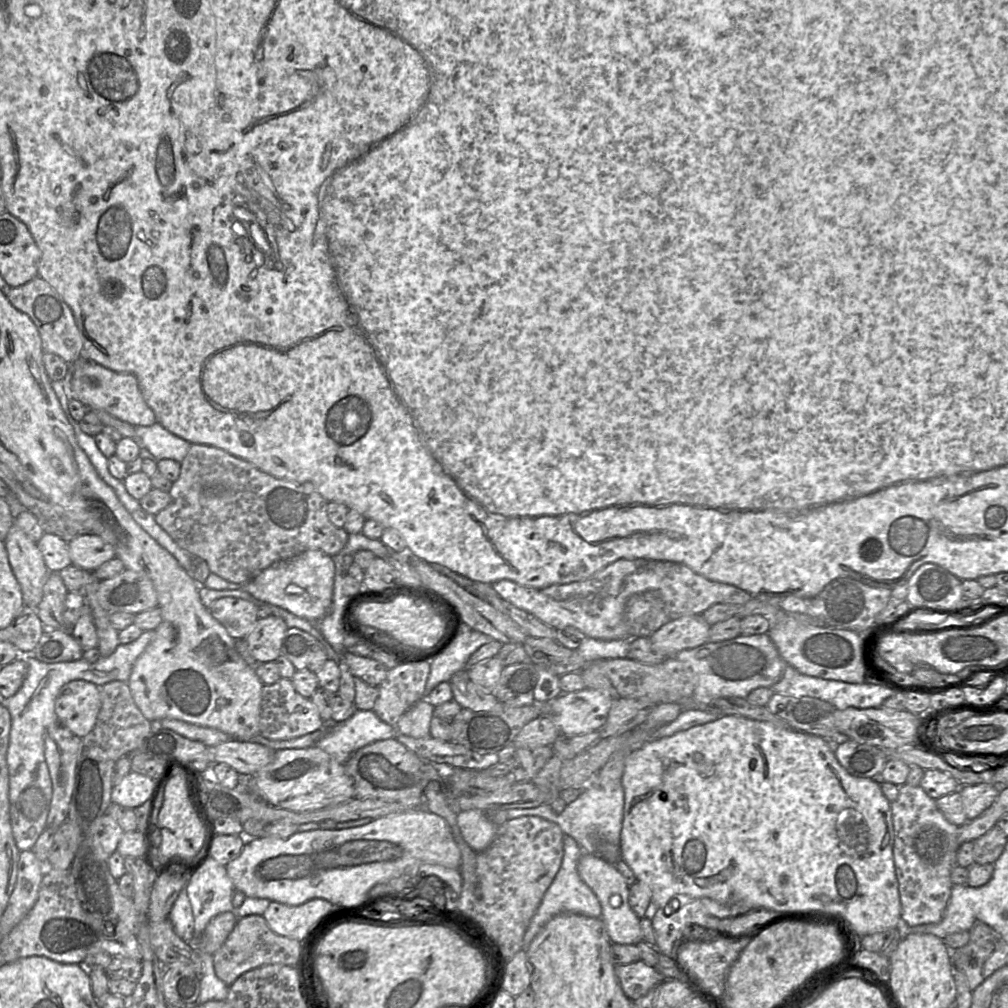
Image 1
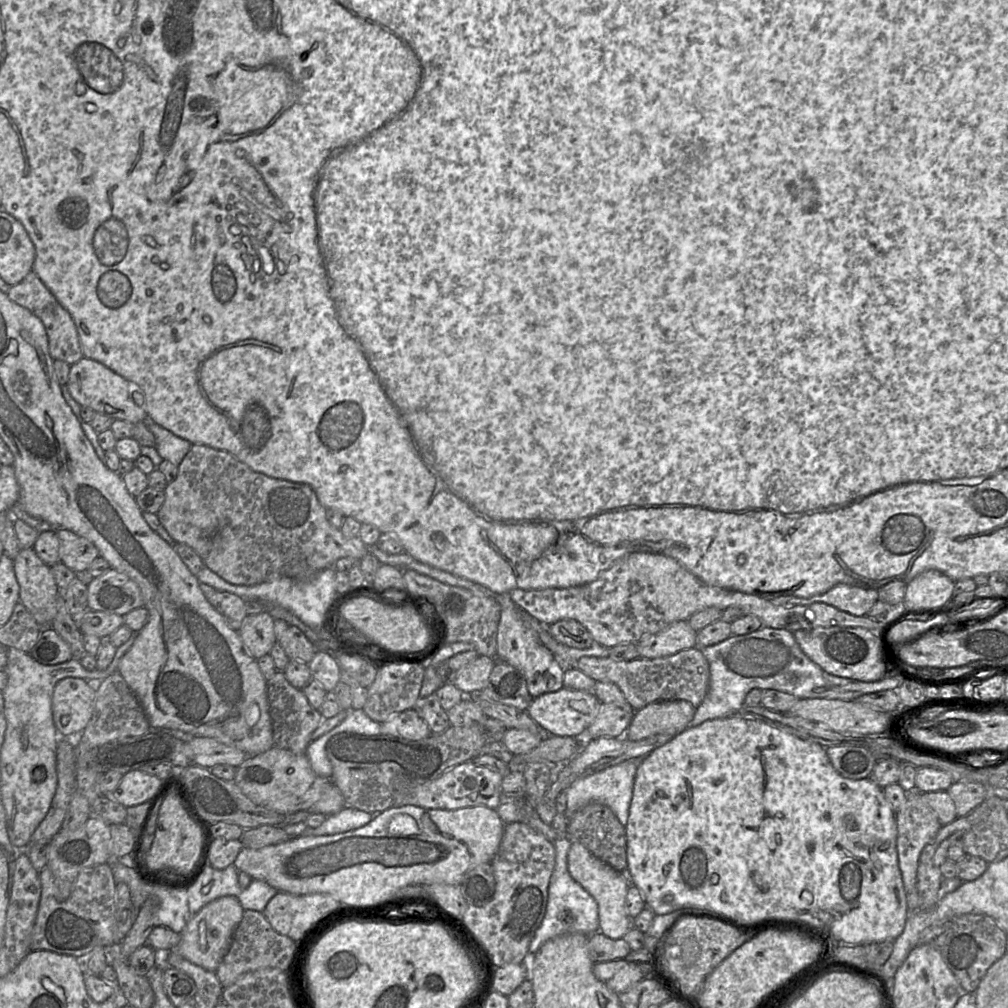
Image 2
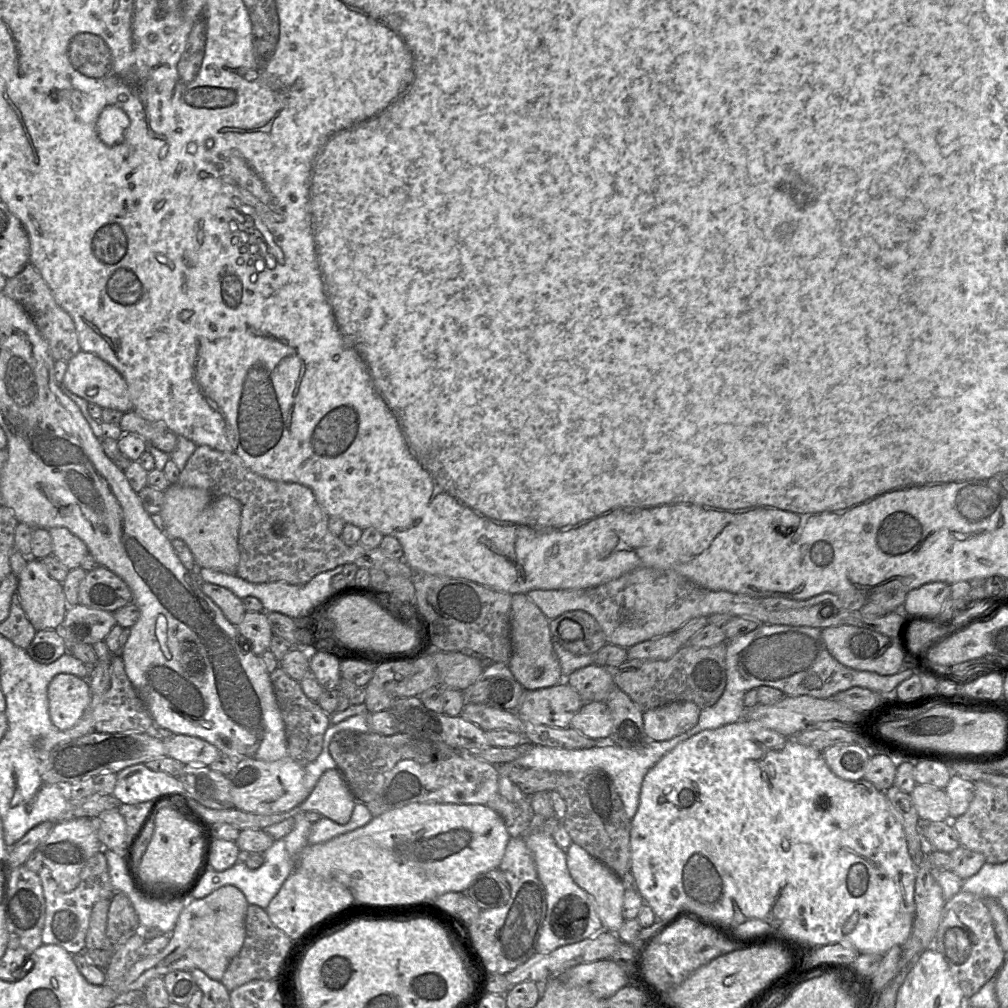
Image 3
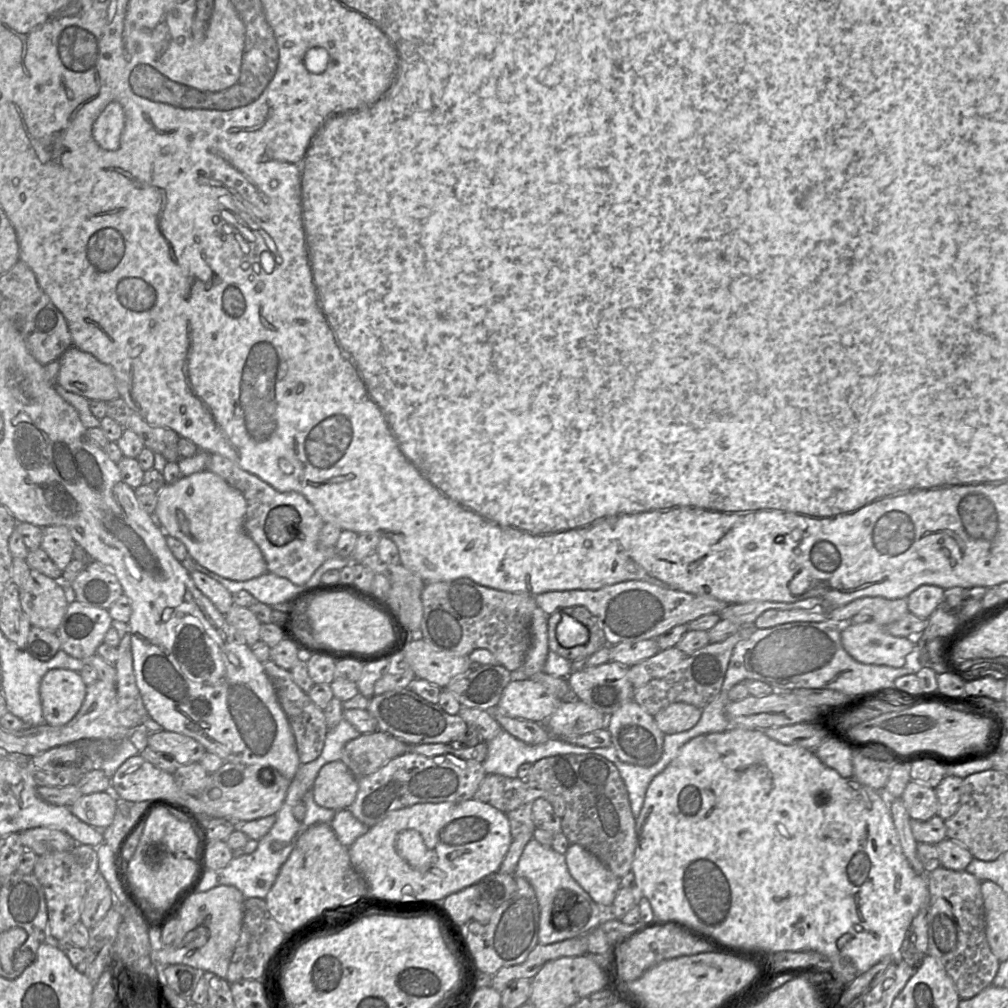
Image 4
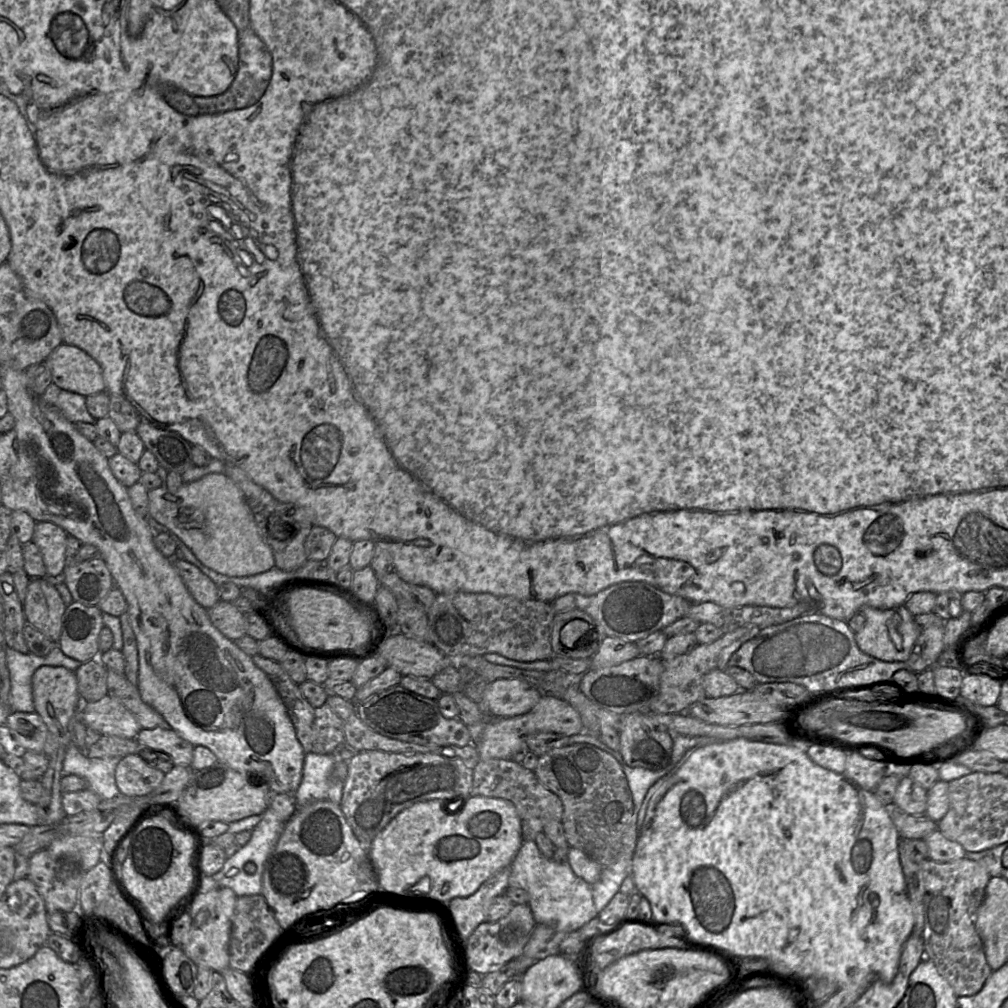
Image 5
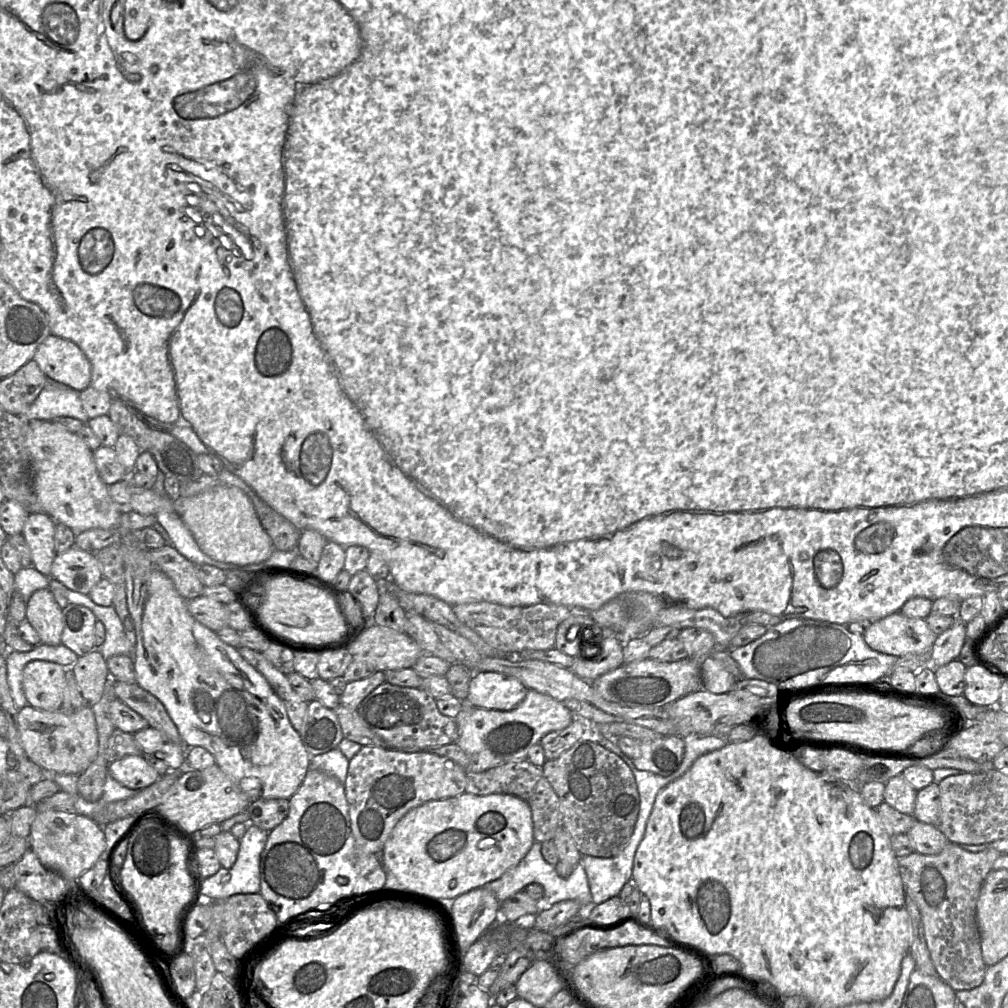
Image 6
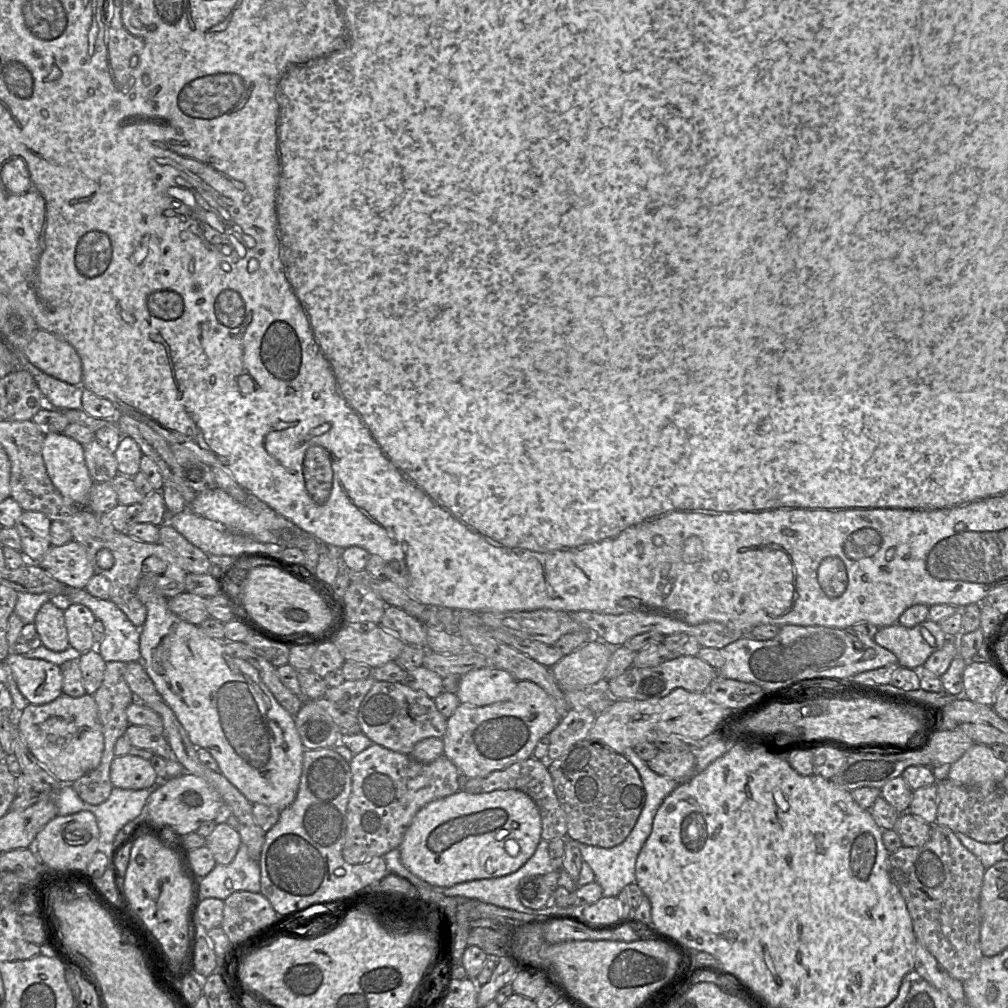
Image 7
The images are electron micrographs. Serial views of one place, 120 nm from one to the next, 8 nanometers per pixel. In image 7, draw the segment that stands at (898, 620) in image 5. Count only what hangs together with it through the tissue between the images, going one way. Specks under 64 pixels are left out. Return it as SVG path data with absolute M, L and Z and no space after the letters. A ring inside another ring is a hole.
M927 619L913 627L900 623L882 627L873 640L892 652L901 667L919 671L928 657L940 649L947 639L939 624Z

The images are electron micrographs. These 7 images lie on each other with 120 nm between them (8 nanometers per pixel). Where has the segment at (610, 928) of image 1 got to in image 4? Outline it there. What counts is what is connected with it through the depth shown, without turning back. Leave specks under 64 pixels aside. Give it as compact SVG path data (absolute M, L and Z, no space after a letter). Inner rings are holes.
M579 844L569 845L565 859L569 873L575 881L597 904L610 907L620 888L620 878Z

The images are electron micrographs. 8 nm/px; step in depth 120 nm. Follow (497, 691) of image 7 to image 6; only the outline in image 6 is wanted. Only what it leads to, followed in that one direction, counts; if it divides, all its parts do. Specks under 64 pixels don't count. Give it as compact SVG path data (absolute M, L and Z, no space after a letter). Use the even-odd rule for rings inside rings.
M474 671L466 702L476 708L511 711L522 702L528 690L514 677L497 672Z

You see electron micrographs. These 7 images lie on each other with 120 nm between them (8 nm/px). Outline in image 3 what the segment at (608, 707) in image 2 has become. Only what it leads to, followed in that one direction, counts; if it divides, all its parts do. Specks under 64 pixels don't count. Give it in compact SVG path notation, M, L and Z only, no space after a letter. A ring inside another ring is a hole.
M584 702L570 723L571 728L593 740L608 738L613 726L612 714L605 702Z

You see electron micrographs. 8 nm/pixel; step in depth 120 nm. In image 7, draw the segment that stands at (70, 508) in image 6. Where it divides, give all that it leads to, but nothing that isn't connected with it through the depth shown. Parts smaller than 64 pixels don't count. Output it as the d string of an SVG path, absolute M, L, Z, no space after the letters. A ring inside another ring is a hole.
M48 433L42 457L53 485L75 504L86 508L94 483L85 463L82 444L63 433Z

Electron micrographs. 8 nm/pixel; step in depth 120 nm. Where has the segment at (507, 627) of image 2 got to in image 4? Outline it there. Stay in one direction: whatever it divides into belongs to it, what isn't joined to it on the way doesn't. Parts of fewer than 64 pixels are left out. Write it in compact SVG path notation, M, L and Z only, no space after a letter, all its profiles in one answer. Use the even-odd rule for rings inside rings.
M538 607L534 611L529 627L530 647L523 665L511 672L513 680L527 680L533 675L543 672L550 651L548 646L548 616Z

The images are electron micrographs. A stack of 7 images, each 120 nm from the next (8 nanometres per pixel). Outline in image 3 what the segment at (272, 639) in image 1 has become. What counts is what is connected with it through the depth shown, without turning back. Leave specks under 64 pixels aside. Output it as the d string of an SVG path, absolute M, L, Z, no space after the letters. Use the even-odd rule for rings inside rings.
M245 612L242 621L236 626L250 644L250 650L260 656L269 649L272 631L266 612Z

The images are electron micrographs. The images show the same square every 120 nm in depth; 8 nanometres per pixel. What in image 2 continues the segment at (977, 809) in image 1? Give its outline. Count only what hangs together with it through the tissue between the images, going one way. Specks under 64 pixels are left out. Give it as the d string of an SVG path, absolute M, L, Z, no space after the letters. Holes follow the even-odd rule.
M972 781L953 782L946 791L954 801L957 817L968 815L991 793L985 785Z

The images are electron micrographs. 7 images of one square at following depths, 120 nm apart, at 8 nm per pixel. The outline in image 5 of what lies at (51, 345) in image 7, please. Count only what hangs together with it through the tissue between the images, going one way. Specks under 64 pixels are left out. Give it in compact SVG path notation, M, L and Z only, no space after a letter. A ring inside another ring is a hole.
M62 342L46 358L58 387L88 396L106 391L100 364L83 349Z

